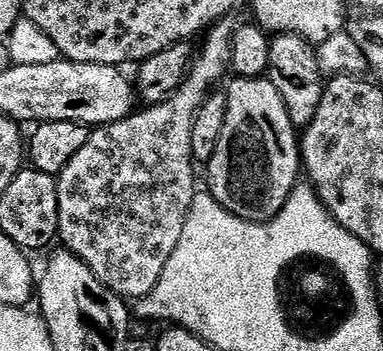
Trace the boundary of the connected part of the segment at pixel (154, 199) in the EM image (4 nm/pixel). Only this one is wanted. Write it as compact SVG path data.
M213 35L205 43L205 48L201 51L201 56L194 58L191 63L191 70L181 82L180 87L173 92L168 98L146 106L146 111L138 110L129 116L128 119L121 119L118 123L110 123L101 125L90 134L87 145L83 145L83 149L79 149L79 153L75 153L75 157L71 157L71 161L65 170L59 176L59 186L57 188L57 196L59 197L59 229L57 234L64 250L70 251L75 257L79 257L91 269L91 273L95 273L95 277L102 283L106 289L113 291L116 295L121 296L126 301L136 301L141 299L147 293L151 293L151 289L155 289L155 285L159 281L159 277L163 273L163 265L167 265L167 261L171 257L171 253L175 253L175 245L179 245L179 237L183 233L183 225L185 218L189 212L189 206L195 194L195 186L193 187L193 169L195 162L193 159L191 146L191 133L193 115L196 114L201 104L210 94L211 89L216 88L216 83L220 81L221 74L227 71L227 43L220 39L219 36Z

